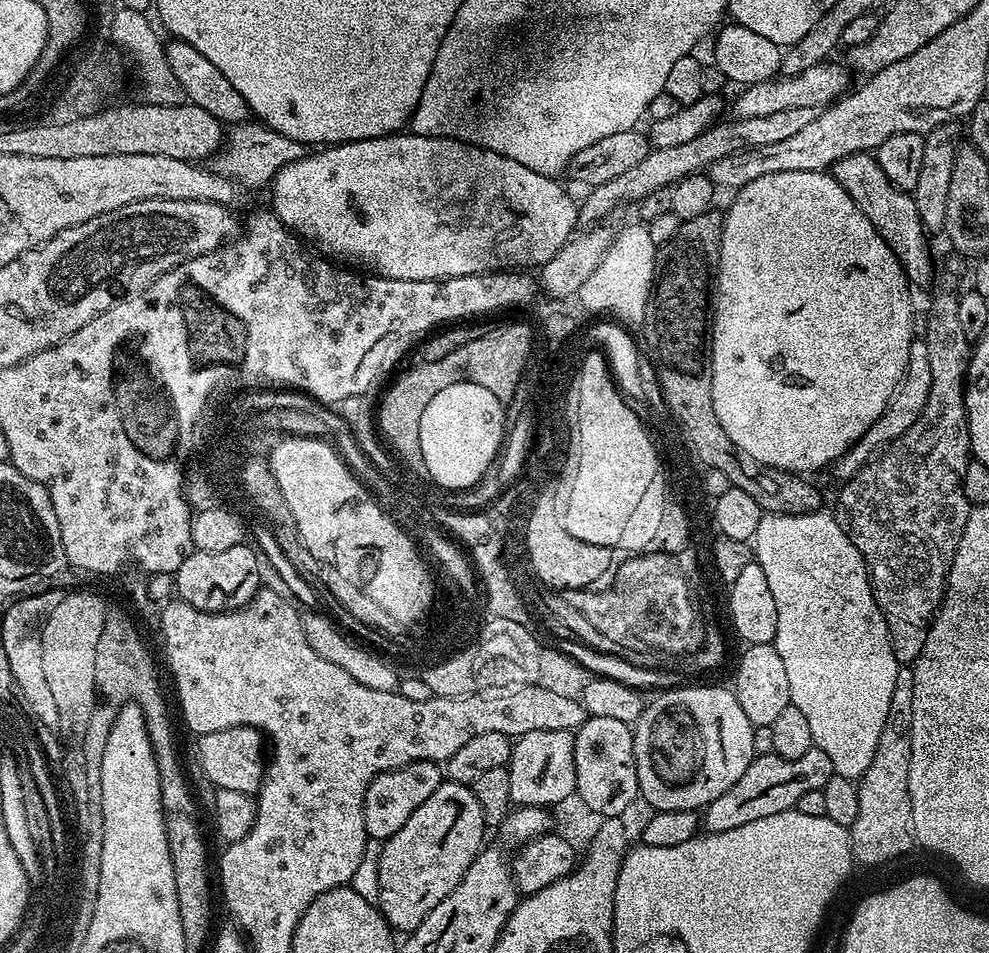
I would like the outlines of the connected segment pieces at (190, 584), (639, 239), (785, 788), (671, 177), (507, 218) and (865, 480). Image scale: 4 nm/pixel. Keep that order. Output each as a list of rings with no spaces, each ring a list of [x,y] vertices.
[[[243,543],[230,546],[230,550],[189,552],[182,566],[174,573],[175,595],[203,612],[232,612],[236,608],[243,608],[255,598],[262,584],[261,557],[255,547],[248,547],[247,543]]]
[[[647,230],[640,232],[624,232],[613,239],[612,244],[606,250],[606,254],[602,258],[602,262],[598,262],[598,268],[594,270],[594,274],[590,274],[590,278],[586,278],[586,282],[581,286],[578,293],[578,301],[588,312],[613,312],[615,319],[620,322],[624,320],[643,321],[644,311],[640,308],[640,292],[645,292],[647,296],[652,293],[652,278],[654,265],[656,263],[656,254],[658,245],[650,242],[650,234]]]
[[[813,747],[802,758],[787,760],[775,754],[756,756],[752,767],[722,794],[722,798],[714,798],[702,812],[702,828],[705,833],[734,830],[738,826],[746,826],[746,822],[754,822],[756,816],[769,816],[791,812],[796,807],[798,798],[809,790],[824,788],[833,775],[830,758],[823,750]]]
[[[794,106],[794,110],[782,110],[775,114],[766,114],[763,118],[727,118],[706,129],[702,134],[677,139],[677,144],[664,144],[661,148],[653,147],[626,174],[618,174],[618,178],[610,178],[610,182],[602,182],[602,186],[591,189],[582,200],[582,208],[592,212],[593,221],[600,222],[607,212],[615,210],[619,204],[627,200],[638,202],[646,198],[646,194],[654,194],[654,190],[662,190],[673,184],[677,184],[682,178],[693,176],[695,172],[704,172],[719,159],[727,155],[738,154],[739,151],[750,150],[752,147],[773,145],[774,142],[784,141],[793,137],[798,130],[804,129],[817,116],[817,109],[806,106]]]
[[[393,134],[390,136],[379,136],[373,140],[352,140],[349,144],[334,144],[331,146],[321,147],[313,154],[305,154],[298,162],[290,162],[282,166],[272,177],[270,191],[272,191],[272,204],[270,204],[271,211],[275,212],[276,216],[289,232],[300,237],[301,241],[309,242],[313,240],[317,244],[315,247],[319,249],[325,257],[331,258],[333,261],[339,262],[344,266],[351,266],[356,270],[363,270],[368,274],[375,274],[377,276],[385,276],[391,280],[447,280],[450,276],[473,276],[474,274],[482,274],[483,272],[499,272],[501,270],[536,270],[540,265],[550,262],[550,258],[554,258],[554,254],[558,254],[558,250],[564,248],[564,244],[574,236],[572,227],[576,224],[576,208],[578,212],[578,204],[572,201],[572,196],[559,183],[559,179],[551,176],[543,176],[534,170],[526,170],[526,166],[522,166],[522,162],[514,162],[510,158],[506,158],[502,154],[494,154],[485,148],[479,148],[473,144],[464,144],[460,140],[451,140],[445,136],[418,136],[415,134]]]
[[[955,291],[953,293],[938,293],[932,300],[932,309],[929,310],[928,321],[924,324],[922,339],[925,346],[930,350],[930,374],[932,375],[932,389],[930,390],[930,398],[926,402],[926,410],[922,410],[918,422],[914,422],[914,426],[910,426],[910,430],[906,434],[902,434],[895,442],[888,445],[882,454],[869,460],[867,466],[857,476],[852,476],[849,480],[843,481],[841,488],[844,489],[841,490],[840,497],[836,500],[836,508],[834,507],[836,521],[842,526],[842,530],[850,538],[850,542],[854,542],[854,546],[858,546],[858,550],[866,562],[868,575],[872,582],[872,593],[882,610],[882,614],[886,618],[888,637],[892,643],[892,653],[897,664],[901,666],[915,664],[917,658],[922,654],[922,646],[926,646],[928,627],[931,626],[937,612],[940,611],[940,601],[944,598],[944,586],[948,582],[948,571],[952,565],[954,554],[958,550],[958,542],[962,538],[962,530],[966,526],[966,518],[970,511],[968,499],[964,497],[964,491],[960,485],[961,478],[966,474],[966,466],[972,451],[970,438],[968,437],[968,411],[964,408],[964,389],[966,387],[966,373],[970,359],[970,342],[966,338],[966,333],[962,331],[962,326],[958,319],[959,301],[959,295]]]

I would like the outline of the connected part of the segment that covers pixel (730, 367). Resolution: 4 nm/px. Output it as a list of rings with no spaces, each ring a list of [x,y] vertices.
[[[797,170],[763,175],[762,178],[756,178],[748,185],[742,185],[733,196],[736,197],[733,198],[728,212],[725,211],[723,213],[724,225],[722,226],[722,242],[720,243],[720,263],[716,267],[714,299],[710,304],[710,347],[712,349],[711,373],[714,414],[718,414],[718,422],[722,426],[722,430],[726,430],[730,442],[734,442],[734,446],[738,446],[738,450],[750,454],[750,458],[754,458],[758,463],[764,464],[768,468],[781,468],[787,472],[812,474],[808,472],[816,472],[819,468],[824,467],[824,469],[827,469],[835,464],[839,456],[849,452],[859,442],[862,434],[866,434],[866,430],[870,430],[870,426],[874,426],[874,422],[878,422],[878,418],[884,413],[890,398],[896,392],[896,387],[900,385],[900,379],[904,377],[904,371],[906,370],[906,362],[910,358],[910,346],[914,339],[914,333],[912,333],[911,292],[913,289],[910,287],[910,281],[904,272],[903,265],[898,262],[898,258],[890,250],[890,246],[886,246],[882,234],[878,234],[878,230],[874,230],[874,222],[870,222],[870,218],[866,218],[866,214],[862,214],[862,210],[858,210],[858,206],[854,206],[854,198],[850,198],[850,194],[846,194],[846,190],[842,190],[842,186],[838,186],[838,182],[827,171],[807,172],[806,170]]]

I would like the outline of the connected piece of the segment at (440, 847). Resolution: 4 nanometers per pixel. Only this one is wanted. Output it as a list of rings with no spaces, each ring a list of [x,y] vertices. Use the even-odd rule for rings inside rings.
[[[453,780],[440,784],[414,814],[410,814],[410,819],[402,825],[402,830],[394,834],[389,840],[383,841],[381,850],[381,860],[378,862],[378,892],[377,901],[380,913],[384,915],[384,921],[390,925],[397,933],[407,934],[412,932],[462,882],[466,870],[474,862],[474,858],[485,847],[484,841],[486,829],[482,818],[482,806],[478,806],[478,798],[472,792],[471,787],[466,784],[459,784]]]

